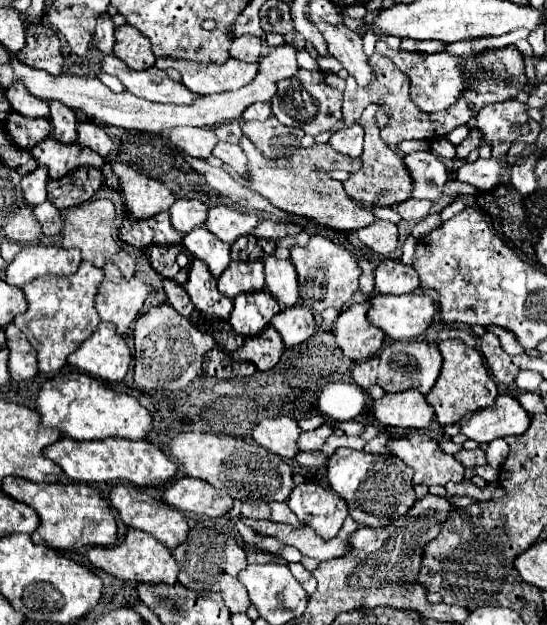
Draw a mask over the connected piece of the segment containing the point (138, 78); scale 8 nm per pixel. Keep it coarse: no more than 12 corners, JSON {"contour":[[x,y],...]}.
{"contour":[[101,54],[99,68],[151,102],[189,104],[193,94],[155,66],[133,70]]}

